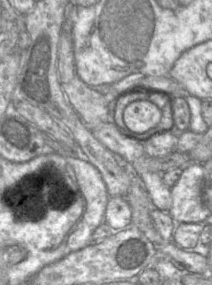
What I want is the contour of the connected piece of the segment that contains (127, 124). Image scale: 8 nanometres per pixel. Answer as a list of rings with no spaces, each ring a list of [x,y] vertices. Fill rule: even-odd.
[[[136,92],[115,100],[114,123],[128,137],[144,141],[158,133],[151,131],[161,120],[160,109],[152,102],[141,99],[151,92]]]

